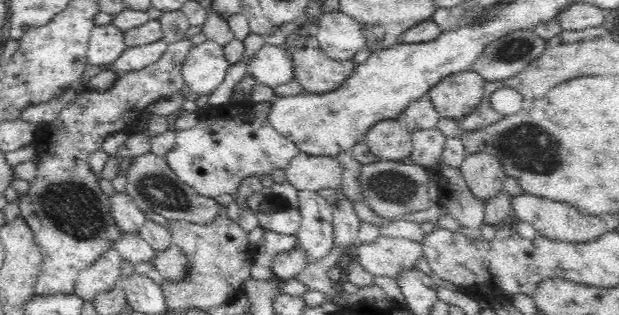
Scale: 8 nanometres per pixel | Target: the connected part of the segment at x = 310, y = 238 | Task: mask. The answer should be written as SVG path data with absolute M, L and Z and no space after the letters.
M300 190L298 197L301 226L295 236L307 262L317 262L334 247L334 206L312 190Z

